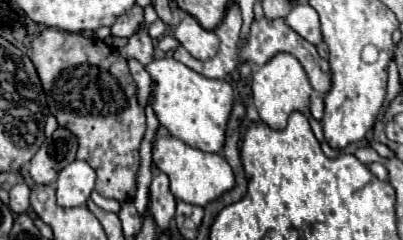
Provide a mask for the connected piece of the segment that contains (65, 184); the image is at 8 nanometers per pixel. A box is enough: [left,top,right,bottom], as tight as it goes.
[57,159,95,207]

